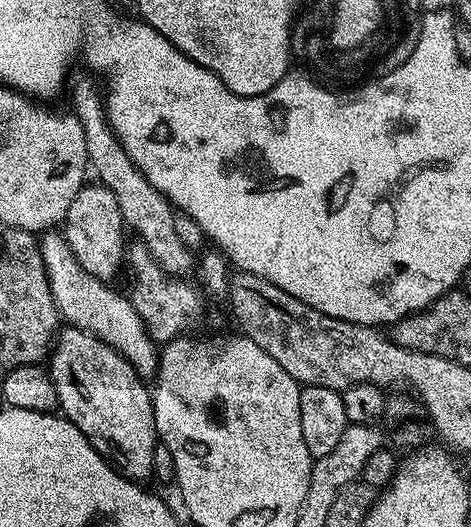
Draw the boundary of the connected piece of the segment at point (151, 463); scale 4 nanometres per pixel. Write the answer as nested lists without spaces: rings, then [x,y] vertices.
[[[64,327],[49,353],[49,375],[59,399],[57,408],[128,480],[147,482],[155,471],[155,415],[148,385],[113,346],[80,328]]]

